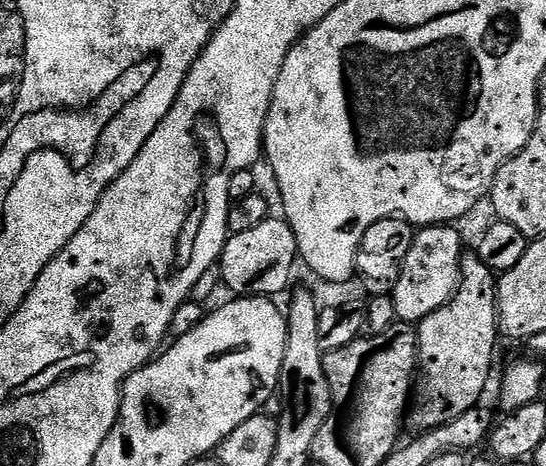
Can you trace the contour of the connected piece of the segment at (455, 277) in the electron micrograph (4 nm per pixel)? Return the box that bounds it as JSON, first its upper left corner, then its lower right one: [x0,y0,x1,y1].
[391,224,461,324]

